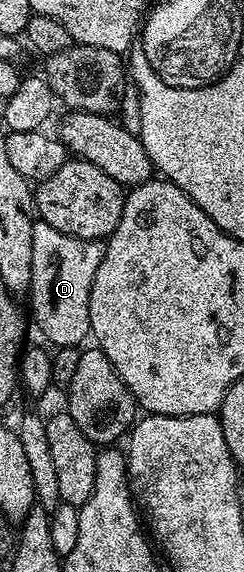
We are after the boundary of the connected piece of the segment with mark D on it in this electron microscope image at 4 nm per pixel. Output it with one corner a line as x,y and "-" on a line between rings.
39,219
31,229
32,263
28,299
34,321
45,339
57,347
77,347
91,334
89,317
90,289
94,274
104,256
99,240
74,238
64,235

